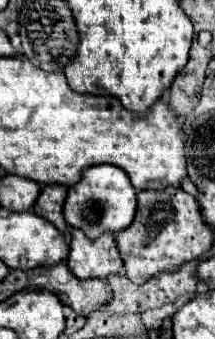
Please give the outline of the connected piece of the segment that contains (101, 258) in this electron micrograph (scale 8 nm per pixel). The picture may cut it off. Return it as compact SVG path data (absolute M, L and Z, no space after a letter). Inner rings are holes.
M72 230L68 268L76 278L106 278L110 274L124 272L124 260L120 256L116 238L102 234L96 240L86 238L80 230Z

